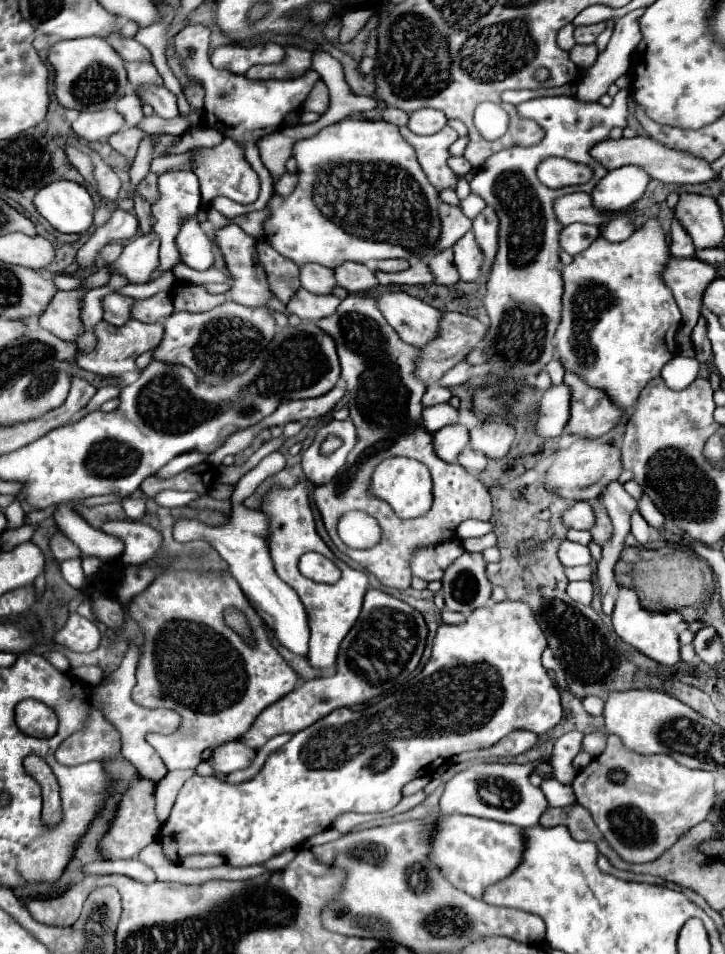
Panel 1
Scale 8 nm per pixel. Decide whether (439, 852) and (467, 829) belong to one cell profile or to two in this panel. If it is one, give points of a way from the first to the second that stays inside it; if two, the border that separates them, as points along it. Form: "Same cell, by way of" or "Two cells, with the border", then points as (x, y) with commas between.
Same cell, by way of (441, 844)

